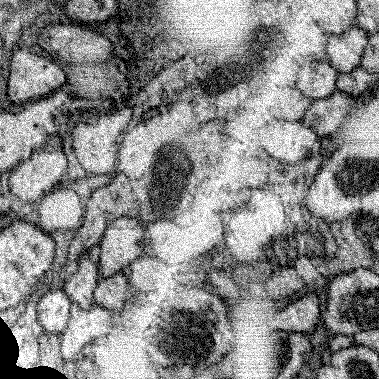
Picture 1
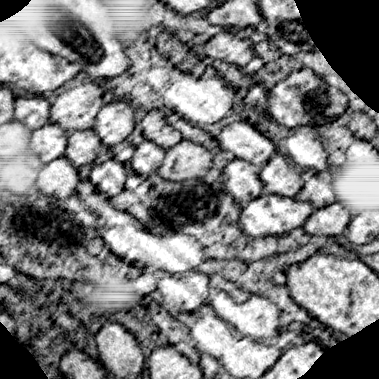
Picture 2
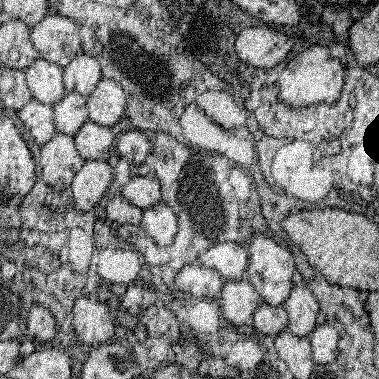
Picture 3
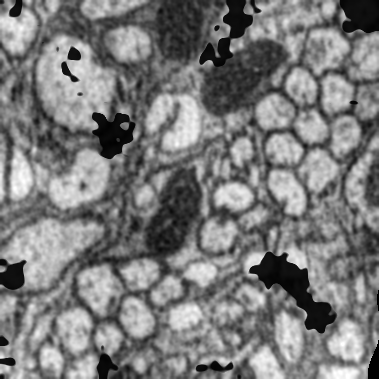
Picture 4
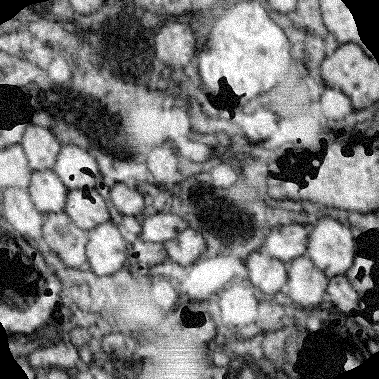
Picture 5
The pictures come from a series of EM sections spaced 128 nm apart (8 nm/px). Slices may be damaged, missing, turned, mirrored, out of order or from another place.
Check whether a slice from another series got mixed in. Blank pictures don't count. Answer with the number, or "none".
none

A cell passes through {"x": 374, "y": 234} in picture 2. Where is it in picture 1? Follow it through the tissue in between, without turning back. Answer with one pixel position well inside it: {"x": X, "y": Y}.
{"x": 54, "y": 310}

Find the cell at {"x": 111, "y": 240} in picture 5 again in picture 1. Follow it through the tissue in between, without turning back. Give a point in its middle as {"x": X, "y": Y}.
{"x": 290, "y": 142}

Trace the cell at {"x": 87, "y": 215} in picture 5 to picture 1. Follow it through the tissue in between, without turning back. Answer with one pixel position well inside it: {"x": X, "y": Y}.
{"x": 288, "y": 105}

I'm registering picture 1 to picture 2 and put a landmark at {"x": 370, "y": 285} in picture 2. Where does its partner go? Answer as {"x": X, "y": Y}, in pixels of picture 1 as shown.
{"x": 0, "y": 294}

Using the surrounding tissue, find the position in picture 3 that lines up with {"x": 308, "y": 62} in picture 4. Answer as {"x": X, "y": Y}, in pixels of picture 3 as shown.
{"x": 74, "y": 58}

